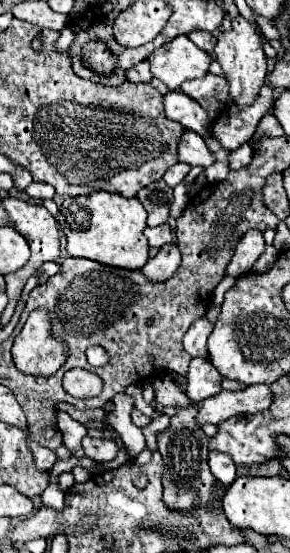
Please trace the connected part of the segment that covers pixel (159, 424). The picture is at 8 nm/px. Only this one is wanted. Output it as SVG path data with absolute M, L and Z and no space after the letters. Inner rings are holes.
M167 415L152 419L149 425L142 428L143 434L146 438L146 444L150 451L157 449L157 435L165 430L170 425L171 418Z

